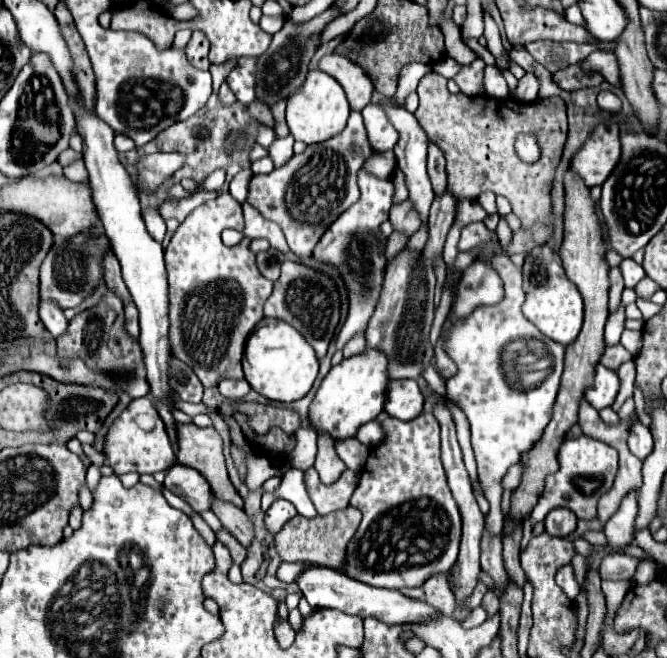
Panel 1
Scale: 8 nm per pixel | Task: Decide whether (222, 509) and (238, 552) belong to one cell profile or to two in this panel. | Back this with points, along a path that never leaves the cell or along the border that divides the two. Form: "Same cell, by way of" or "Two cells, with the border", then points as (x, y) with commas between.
Two cells, with the border (223, 529), (227, 530), (227, 532), (230, 532), (247, 549)

